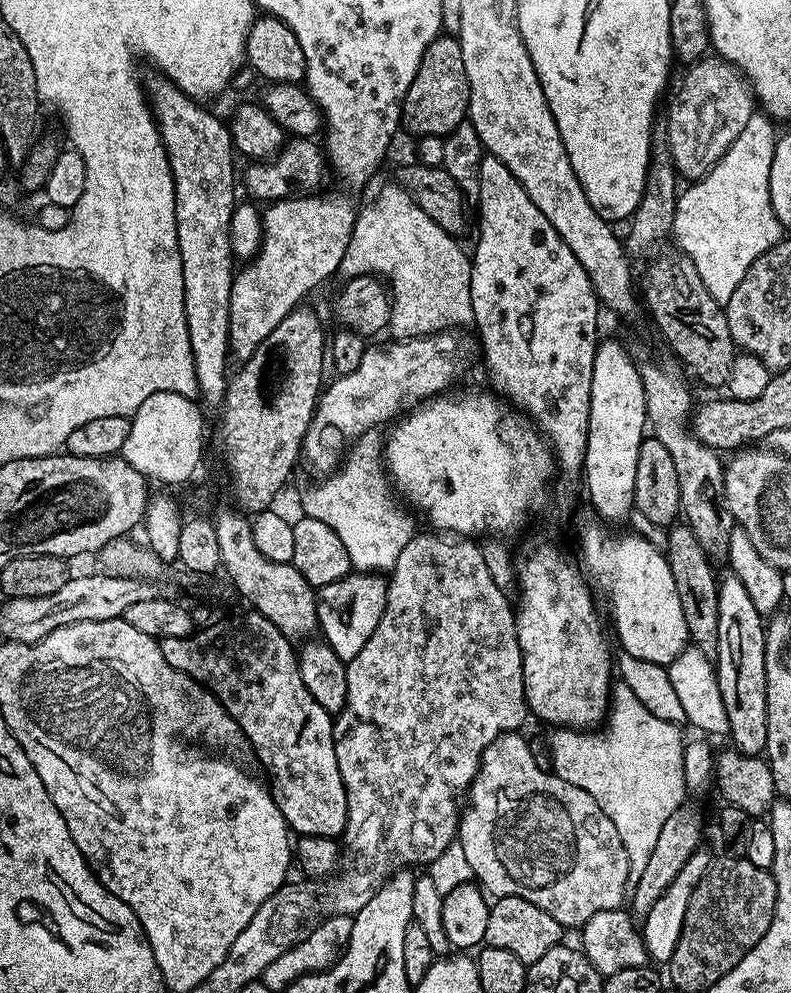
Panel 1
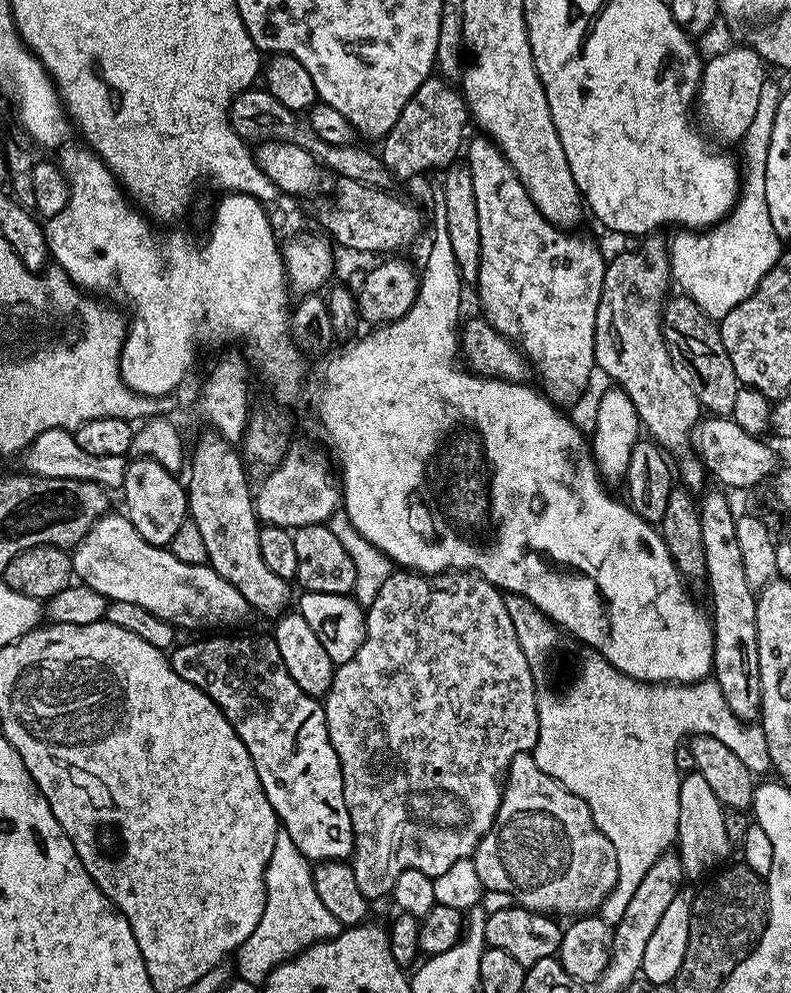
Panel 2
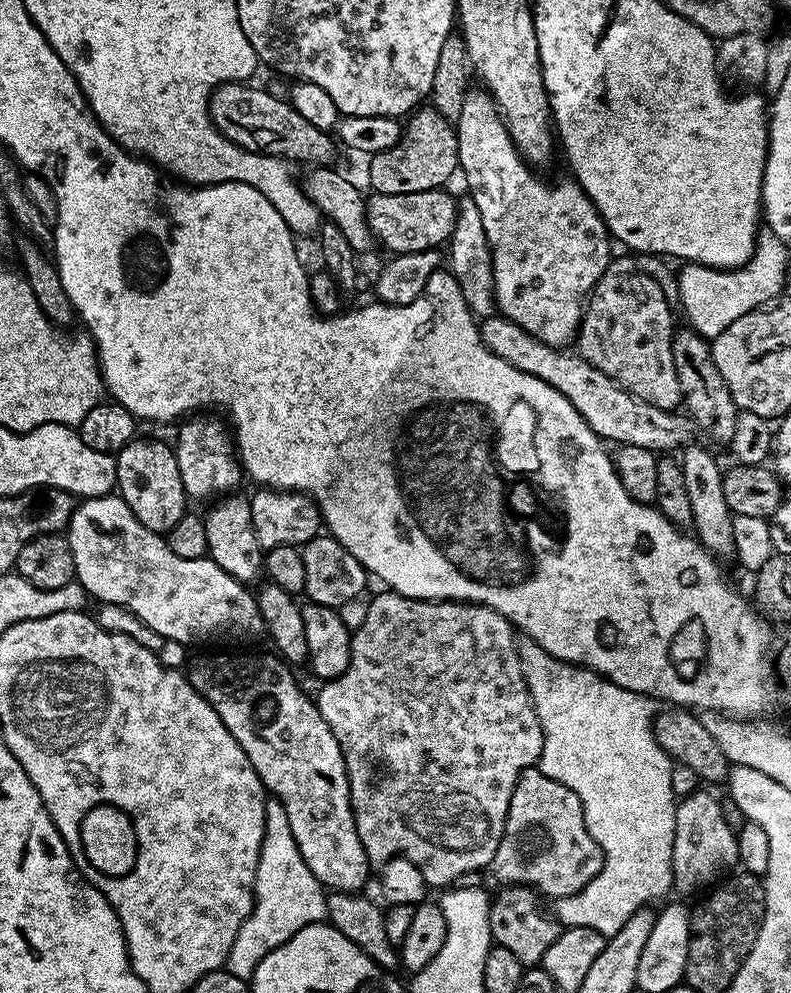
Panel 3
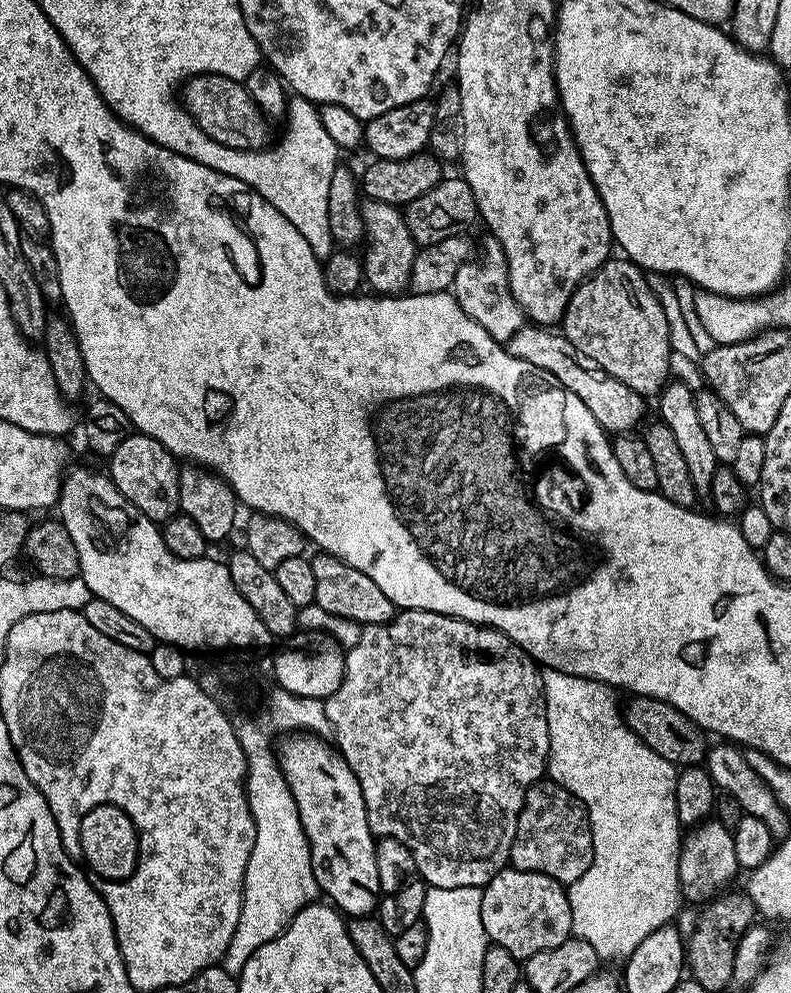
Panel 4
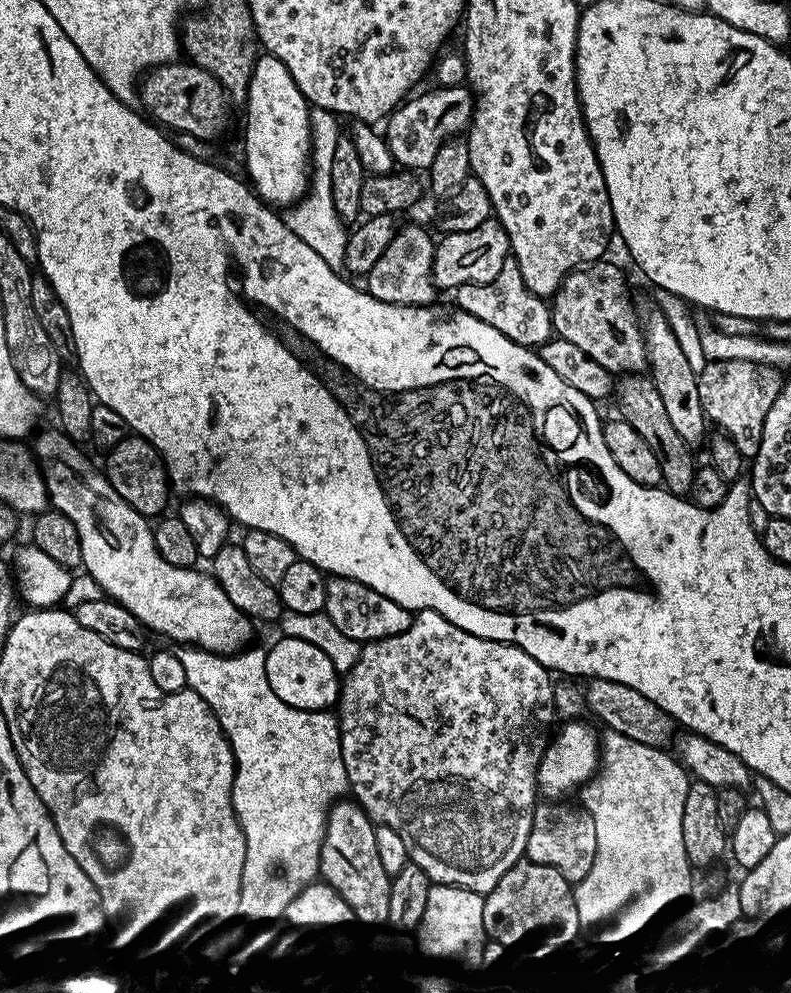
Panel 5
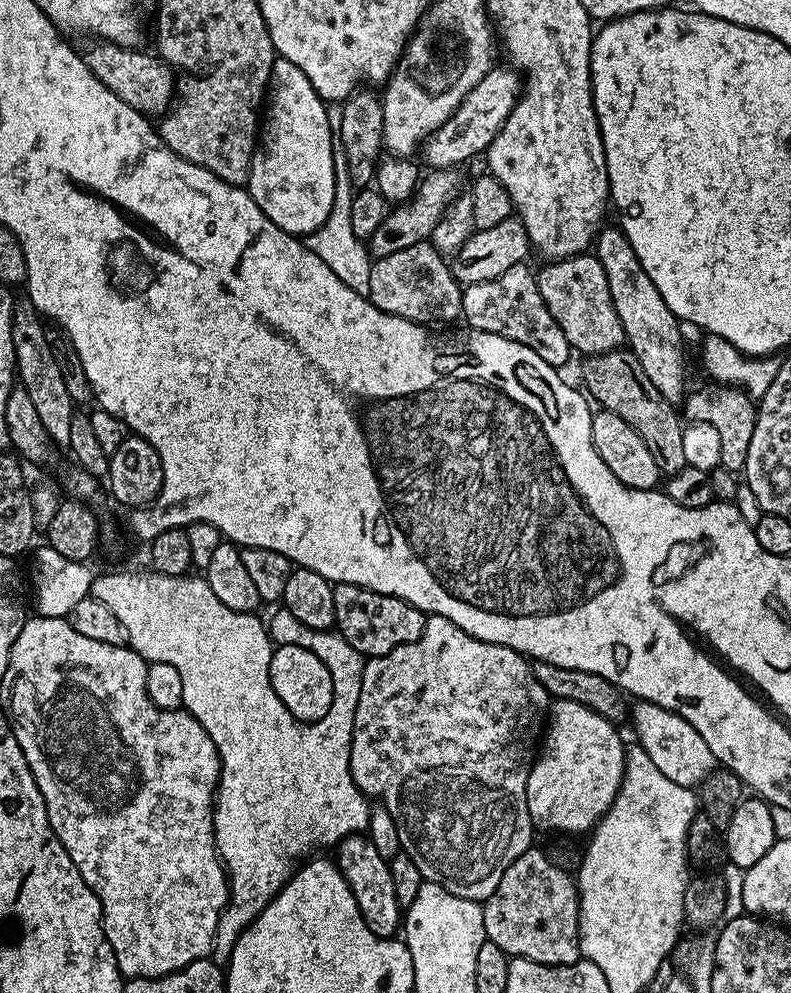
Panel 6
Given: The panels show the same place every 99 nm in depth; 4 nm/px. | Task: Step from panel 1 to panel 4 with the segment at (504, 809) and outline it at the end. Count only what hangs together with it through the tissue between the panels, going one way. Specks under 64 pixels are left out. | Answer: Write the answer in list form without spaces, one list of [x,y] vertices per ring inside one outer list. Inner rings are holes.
[[[547,778],[529,786],[514,834],[511,867],[541,872],[567,886],[590,870],[591,861],[592,832],[588,828],[588,811],[580,799]]]

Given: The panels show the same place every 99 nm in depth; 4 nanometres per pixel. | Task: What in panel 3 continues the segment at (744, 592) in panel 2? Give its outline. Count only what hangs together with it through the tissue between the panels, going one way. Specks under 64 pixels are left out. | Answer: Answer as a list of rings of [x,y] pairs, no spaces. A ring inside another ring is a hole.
[[[692,442],[683,449],[679,457],[680,469],[686,481],[686,490],[690,497],[690,514],[692,515],[691,531],[695,539],[706,551],[717,558],[735,557],[734,522],[730,506],[726,506],[726,494],[722,491],[725,469],[720,468],[718,461],[712,457],[712,452],[702,445]]]

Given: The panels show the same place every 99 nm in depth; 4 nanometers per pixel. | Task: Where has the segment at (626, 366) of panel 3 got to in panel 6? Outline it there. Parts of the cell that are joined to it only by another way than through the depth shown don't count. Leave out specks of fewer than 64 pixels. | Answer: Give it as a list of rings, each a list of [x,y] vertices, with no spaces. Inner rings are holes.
[[[594,254],[568,256],[565,260],[554,260],[543,265],[544,269],[536,272],[538,290],[542,294],[542,302],[546,302],[546,310],[562,326],[562,334],[566,334],[569,349],[584,352],[585,357],[597,356],[603,352],[617,351],[625,343],[622,322],[618,318],[618,310],[614,310],[614,298],[610,298],[610,282],[606,282],[606,270],[602,270],[602,262]]]

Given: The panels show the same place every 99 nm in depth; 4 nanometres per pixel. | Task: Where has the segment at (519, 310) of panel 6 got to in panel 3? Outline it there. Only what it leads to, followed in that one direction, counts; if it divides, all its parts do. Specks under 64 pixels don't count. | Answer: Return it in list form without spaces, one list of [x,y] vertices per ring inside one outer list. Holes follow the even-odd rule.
[[[464,194],[458,200],[457,222],[453,234],[446,243],[446,268],[458,282],[458,290],[462,290],[462,298],[466,298],[466,306],[473,317],[483,318],[497,315],[496,295],[494,294],[494,266],[490,242],[486,238],[486,230],[482,226],[482,214],[478,206],[474,206],[471,195]]]

